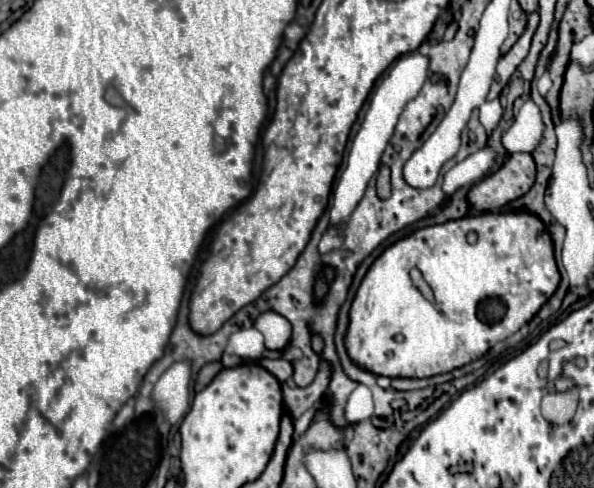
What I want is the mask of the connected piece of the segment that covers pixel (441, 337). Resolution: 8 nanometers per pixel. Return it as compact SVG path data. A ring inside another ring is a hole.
M484 213L422 227L390 245L368 269L350 305L350 323L344 337L346 353L360 369L390 379L424 379L448 373L482 357L498 341L514 335L540 311L556 291L558 283L560 273L554 261L552 239L542 221L536 221L530 213ZM470 231L478 233L478 241L474 245L466 241ZM412 267L422 271L424 281L434 293L434 301L424 299L420 289L410 281L408 271ZM396 333L404 337L402 343L394 341Z

